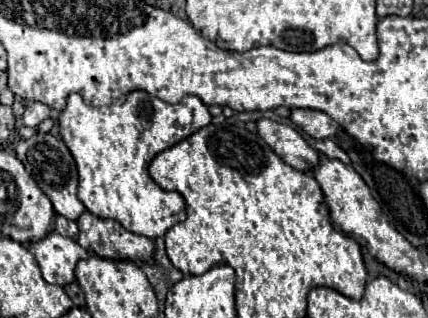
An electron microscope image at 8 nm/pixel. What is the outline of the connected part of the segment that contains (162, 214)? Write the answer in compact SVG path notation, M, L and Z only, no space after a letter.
M137 90L125 102L93 108L83 104L79 94L71 94L59 116L59 132L77 162L79 200L93 216L113 218L133 234L147 238L165 236L171 226L185 220L185 200L179 192L163 190L149 176L149 162L209 122L211 114L197 96L185 96L179 104L167 104Z

